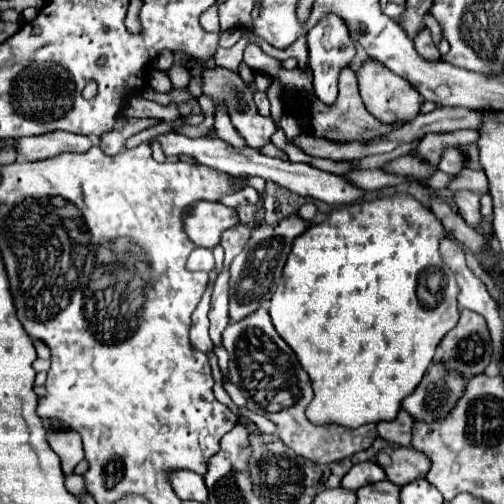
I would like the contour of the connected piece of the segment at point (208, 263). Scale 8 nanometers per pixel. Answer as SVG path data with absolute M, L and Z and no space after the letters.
M196 248L188 258L188 270L204 270L210 272L214 268L214 256L208 248Z

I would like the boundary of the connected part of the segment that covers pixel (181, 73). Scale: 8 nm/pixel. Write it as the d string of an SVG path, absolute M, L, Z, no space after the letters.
M174 64L170 70L166 70L166 74L172 80L174 88L186 88L190 84L190 80L192 80L190 68L188 66L180 66L180 64Z

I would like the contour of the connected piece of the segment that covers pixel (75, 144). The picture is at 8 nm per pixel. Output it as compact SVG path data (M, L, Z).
M50 132L42 136L30 136L16 140L16 150L20 158L26 160L46 160L64 152L86 152L92 146L92 138L70 132Z

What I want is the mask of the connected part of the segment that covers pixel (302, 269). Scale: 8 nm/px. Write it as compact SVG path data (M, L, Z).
M396 194L390 198L378 198L372 202L356 202L356 204L350 204L346 208L332 210L324 222L310 226L310 230L306 230L302 236L298 236L294 240L292 252L288 254L288 262L286 262L284 272L282 272L280 286L274 292L272 302L270 302L270 318L274 322L276 332L290 344L290 348L296 352L302 368L308 372L308 376L312 380L314 400L306 408L306 418L310 422L314 422L318 426L338 424L344 428L358 428L358 426L368 424L368 422L378 424L382 420L396 418L402 398L406 398L414 392L414 388L422 380L426 368L434 360L436 346L458 322L458 302L456 302L458 286L456 286L452 270L442 262L440 252L438 252L442 234L444 234L444 228L442 228L440 220L430 210L426 210L414 196Z

